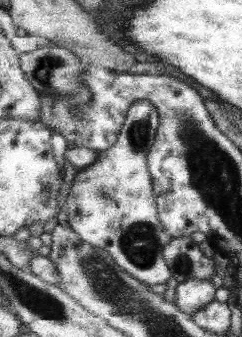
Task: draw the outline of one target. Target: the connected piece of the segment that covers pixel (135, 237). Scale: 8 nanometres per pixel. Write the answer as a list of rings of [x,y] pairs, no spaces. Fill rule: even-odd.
[[[134,102],[117,142],[110,149],[98,151],[90,165],[77,170],[66,200],[71,230],[83,242],[109,251],[127,274],[134,275],[147,286],[169,283],[173,279],[163,255],[172,238],[158,218],[154,179],[149,169],[160,124],[161,116],[154,103]]]

